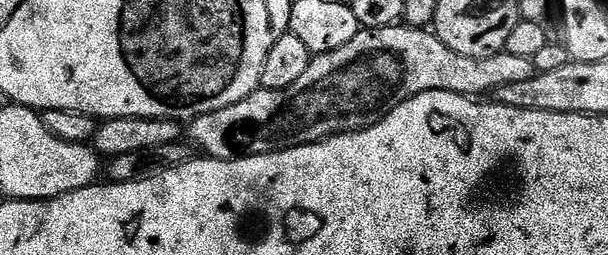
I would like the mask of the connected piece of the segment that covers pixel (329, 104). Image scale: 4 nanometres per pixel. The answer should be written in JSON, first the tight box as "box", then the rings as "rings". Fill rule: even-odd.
{"box":[186,23,538,161],"rings":[[[397,23],[390,27],[382,27],[381,29],[361,28],[359,33],[354,35],[354,39],[350,39],[350,43],[346,43],[346,47],[338,47],[338,51],[330,51],[329,53],[317,53],[313,56],[312,61],[306,67],[304,74],[294,83],[290,83],[290,87],[285,89],[265,89],[263,87],[254,90],[246,99],[242,99],[238,103],[234,103],[230,107],[222,107],[213,113],[207,113],[201,117],[197,117],[195,121],[187,126],[186,133],[190,138],[193,146],[204,148],[203,152],[207,156],[218,159],[219,161],[233,161],[235,157],[254,155],[266,155],[267,153],[277,153],[283,149],[293,149],[296,145],[313,145],[316,141],[322,141],[325,137],[335,137],[337,133],[357,133],[359,129],[370,125],[375,125],[385,113],[388,113],[394,107],[398,107],[402,102],[408,101],[411,97],[422,95],[426,91],[450,91],[457,93],[463,97],[473,99],[479,98],[480,93],[495,91],[501,85],[509,85],[510,83],[526,83],[526,79],[536,76],[538,72],[537,62],[533,59],[521,59],[519,55],[510,55],[509,53],[496,53],[492,57],[471,57],[470,55],[458,55],[458,51],[454,51],[450,47],[446,47],[446,43],[442,43],[436,37],[435,32],[429,31],[427,28],[414,29],[407,23]]]}

